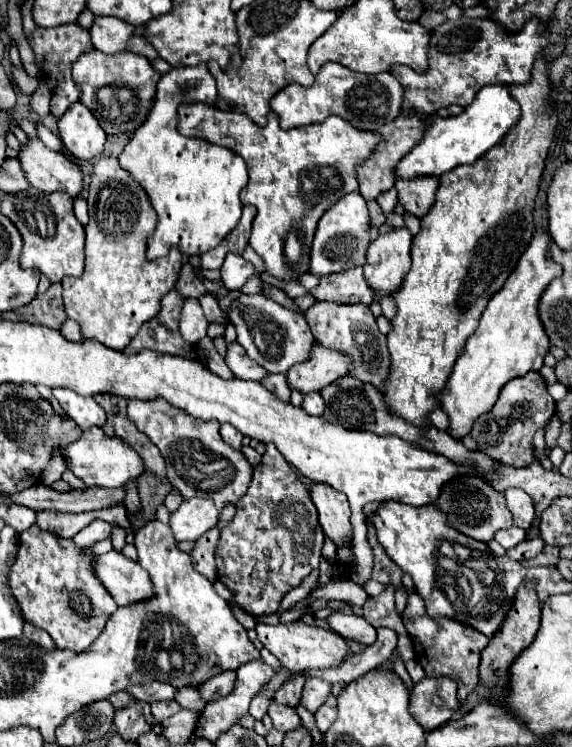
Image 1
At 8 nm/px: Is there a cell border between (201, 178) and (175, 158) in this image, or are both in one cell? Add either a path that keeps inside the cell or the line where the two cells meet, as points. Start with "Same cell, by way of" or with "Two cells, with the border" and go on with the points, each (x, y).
Same cell, by way of (181, 170)

